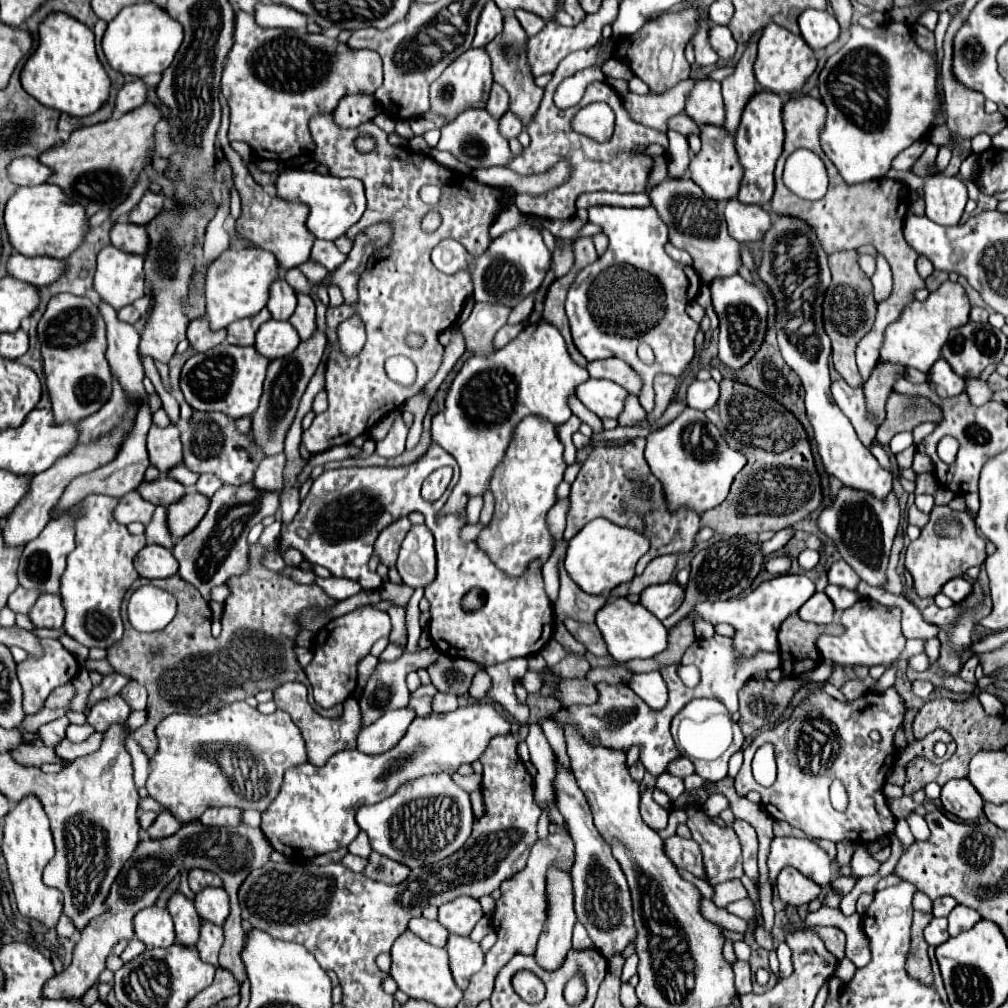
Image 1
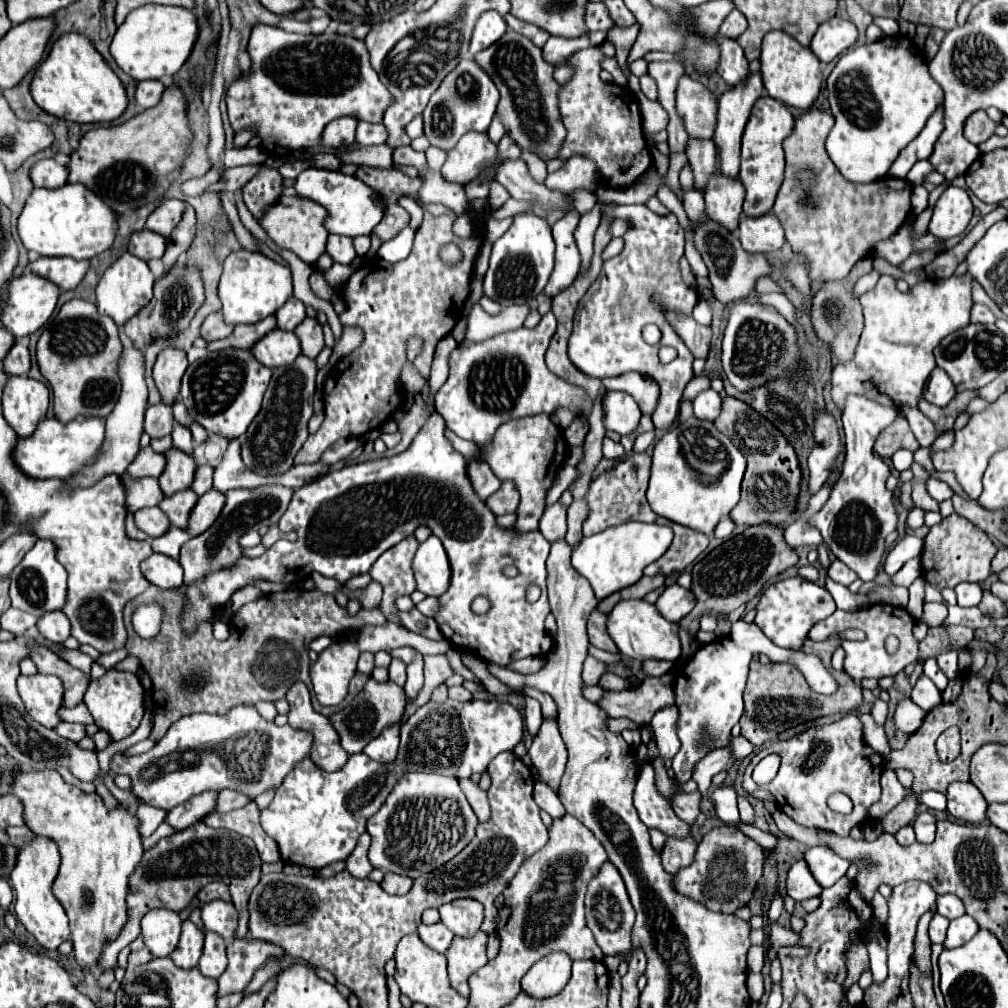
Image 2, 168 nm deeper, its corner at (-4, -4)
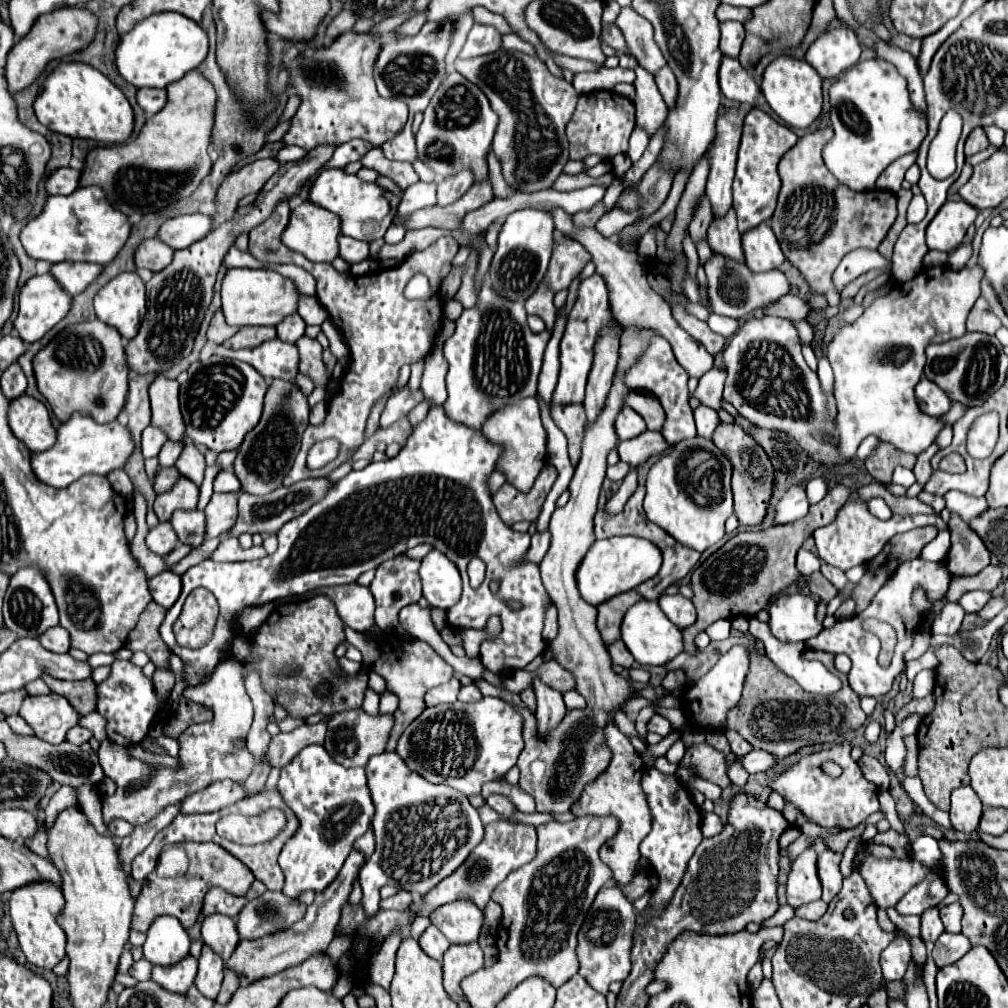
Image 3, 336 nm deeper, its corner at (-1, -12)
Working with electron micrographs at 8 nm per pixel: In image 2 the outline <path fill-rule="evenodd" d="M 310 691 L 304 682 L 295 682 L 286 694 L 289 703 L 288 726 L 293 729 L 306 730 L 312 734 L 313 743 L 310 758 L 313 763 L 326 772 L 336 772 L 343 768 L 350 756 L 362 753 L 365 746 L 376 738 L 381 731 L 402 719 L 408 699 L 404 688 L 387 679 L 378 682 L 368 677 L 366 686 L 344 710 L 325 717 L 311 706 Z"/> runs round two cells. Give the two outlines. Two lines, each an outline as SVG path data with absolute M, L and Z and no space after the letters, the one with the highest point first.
M368 677L366 686L344 710L332 714L330 721L340 735L340 742L348 754L362 753L365 746L376 738L381 731L402 719L408 699L404 688L387 679L378 682Z
M295 682L286 694L286 702L289 703L290 710L288 712L288 726L293 729L306 730L309 734L312 734L313 743L312 749L310 749L310 758L313 763L325 770L326 772L336 772L340 768L343 768L347 760L349 760L351 754L348 754L344 750L342 743L340 742L339 732L332 725L330 717L325 717L319 712L316 712L311 706L310 691L308 686L304 682Z

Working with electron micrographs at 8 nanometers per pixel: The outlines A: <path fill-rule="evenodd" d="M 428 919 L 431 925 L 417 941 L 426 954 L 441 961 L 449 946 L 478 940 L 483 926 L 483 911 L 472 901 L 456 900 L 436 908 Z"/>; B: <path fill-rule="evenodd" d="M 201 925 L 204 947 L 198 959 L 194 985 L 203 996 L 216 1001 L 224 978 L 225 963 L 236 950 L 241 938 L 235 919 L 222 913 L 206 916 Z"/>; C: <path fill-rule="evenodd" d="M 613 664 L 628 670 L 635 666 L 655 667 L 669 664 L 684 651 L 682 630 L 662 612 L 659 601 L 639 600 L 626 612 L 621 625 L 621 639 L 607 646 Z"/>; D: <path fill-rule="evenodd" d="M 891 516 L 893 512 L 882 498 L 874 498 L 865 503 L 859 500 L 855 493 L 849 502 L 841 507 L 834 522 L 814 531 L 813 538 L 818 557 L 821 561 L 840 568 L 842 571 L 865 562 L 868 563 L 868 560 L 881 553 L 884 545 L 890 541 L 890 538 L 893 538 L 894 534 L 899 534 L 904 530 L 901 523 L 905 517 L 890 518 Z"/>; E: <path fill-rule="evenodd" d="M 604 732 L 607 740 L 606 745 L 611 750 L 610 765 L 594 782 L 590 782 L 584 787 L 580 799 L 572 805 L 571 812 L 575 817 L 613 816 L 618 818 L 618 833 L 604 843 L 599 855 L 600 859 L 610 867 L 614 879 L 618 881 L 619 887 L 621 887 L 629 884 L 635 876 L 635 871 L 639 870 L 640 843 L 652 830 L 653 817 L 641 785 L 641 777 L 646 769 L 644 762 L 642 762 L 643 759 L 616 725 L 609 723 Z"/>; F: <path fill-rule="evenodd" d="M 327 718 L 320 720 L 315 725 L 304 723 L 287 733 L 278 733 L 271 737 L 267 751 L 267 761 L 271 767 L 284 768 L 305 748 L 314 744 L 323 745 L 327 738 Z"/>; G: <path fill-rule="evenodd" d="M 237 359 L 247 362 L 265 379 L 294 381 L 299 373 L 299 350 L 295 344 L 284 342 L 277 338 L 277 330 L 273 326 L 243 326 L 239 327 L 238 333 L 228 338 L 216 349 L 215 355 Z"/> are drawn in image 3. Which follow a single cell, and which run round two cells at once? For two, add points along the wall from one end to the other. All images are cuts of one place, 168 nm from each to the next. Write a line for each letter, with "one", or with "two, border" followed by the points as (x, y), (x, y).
A: two, border (431, 925), (442, 934), (451, 944)
B: two, border (204, 944), (215, 953), (225, 962)
C: two, border (621, 639), (628, 652), (635, 659), (636, 665)
D: two, border (867, 503), (867, 509), (874, 515), (880, 519), (889, 519)
E: one
F: one
G: two, border (276, 337), (248, 348), (226, 348), (221, 344)

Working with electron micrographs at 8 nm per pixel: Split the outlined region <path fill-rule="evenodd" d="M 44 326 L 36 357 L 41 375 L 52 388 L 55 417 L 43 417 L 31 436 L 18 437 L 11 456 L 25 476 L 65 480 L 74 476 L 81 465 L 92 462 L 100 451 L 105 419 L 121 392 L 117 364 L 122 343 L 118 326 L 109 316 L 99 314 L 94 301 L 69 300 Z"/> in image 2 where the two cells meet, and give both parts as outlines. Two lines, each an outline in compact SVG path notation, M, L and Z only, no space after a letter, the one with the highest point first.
M74 299L61 306L55 318L44 325L37 341L37 363L53 393L53 412L59 422L76 417L106 419L121 392L117 373L122 351L120 331L114 320L99 314L94 301Z
M43 417L31 436L18 437L11 454L13 462L30 478L65 480L74 476L81 465L92 462L105 438L105 427L106 421L102 418L76 417L62 423L56 417Z

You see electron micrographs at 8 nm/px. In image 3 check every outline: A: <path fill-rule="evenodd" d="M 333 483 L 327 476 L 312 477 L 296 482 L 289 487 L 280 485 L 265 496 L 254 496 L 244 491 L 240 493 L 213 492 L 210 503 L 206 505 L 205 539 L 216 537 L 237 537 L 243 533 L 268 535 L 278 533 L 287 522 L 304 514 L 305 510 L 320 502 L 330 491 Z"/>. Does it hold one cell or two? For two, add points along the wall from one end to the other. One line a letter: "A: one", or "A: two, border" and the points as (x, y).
A: two, border (239, 493), (236, 499), (236, 518), (226, 535)

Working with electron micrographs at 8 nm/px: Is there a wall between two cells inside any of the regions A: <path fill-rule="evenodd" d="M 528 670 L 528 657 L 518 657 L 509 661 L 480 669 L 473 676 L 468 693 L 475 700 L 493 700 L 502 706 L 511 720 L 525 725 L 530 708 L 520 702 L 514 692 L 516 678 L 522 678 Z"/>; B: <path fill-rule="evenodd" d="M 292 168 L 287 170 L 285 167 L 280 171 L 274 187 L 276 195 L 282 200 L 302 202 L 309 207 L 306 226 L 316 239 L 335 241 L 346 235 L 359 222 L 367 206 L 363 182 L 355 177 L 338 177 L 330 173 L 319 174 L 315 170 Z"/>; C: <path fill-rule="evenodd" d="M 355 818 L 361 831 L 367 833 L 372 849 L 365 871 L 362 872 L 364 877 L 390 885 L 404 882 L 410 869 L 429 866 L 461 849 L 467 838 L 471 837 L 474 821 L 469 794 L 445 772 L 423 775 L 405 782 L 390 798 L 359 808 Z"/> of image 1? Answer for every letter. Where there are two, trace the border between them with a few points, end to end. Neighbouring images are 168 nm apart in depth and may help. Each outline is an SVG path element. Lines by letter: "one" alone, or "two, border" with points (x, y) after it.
A: two, border (487, 669), (491, 680), (491, 686), (486, 695), (487, 699)
B: one
C: two, border (372, 851), (381, 853), (410, 868)

